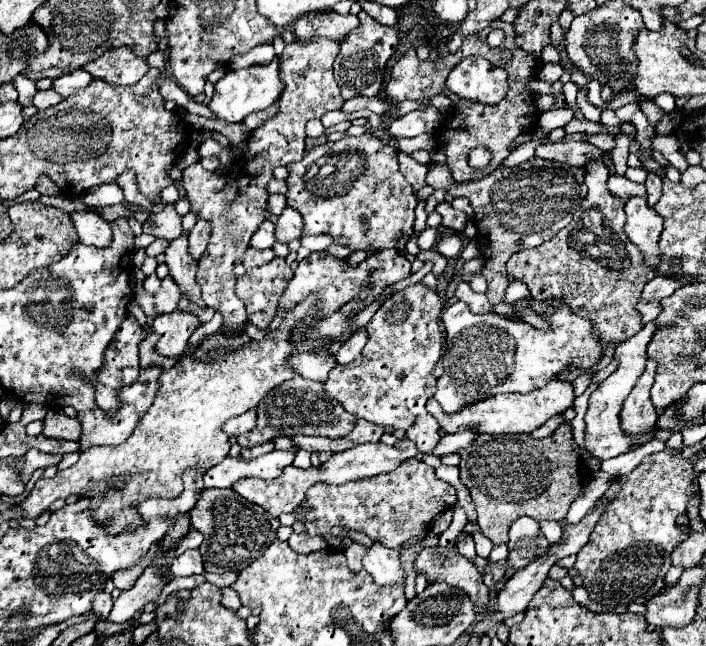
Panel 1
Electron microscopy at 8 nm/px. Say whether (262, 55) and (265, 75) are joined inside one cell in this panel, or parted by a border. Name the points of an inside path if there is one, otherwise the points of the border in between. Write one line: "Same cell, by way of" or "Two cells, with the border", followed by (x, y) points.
Two cells, with the border (230, 69), (239, 70), (251, 68), (252, 66), (265, 66), (277, 57)

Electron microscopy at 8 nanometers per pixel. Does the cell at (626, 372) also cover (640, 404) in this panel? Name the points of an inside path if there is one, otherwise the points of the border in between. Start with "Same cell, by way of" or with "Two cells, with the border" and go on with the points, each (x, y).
Two cells, with the border (628, 436), (620, 428), (619, 415), (623, 403), (636, 385), (637, 379), (645, 370), (647, 359)

